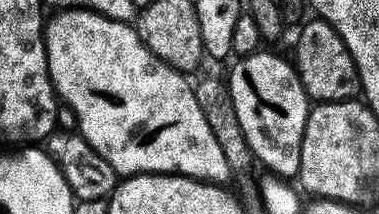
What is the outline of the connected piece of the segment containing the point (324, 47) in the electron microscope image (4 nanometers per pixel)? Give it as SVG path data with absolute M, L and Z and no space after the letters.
M311 19L301 23L297 31L297 39L301 42L301 63L297 67L297 75L303 89L310 100L317 103L357 99L361 91L361 78L347 45L343 45L343 37L339 37L339 33L335 33L335 29L325 19Z

